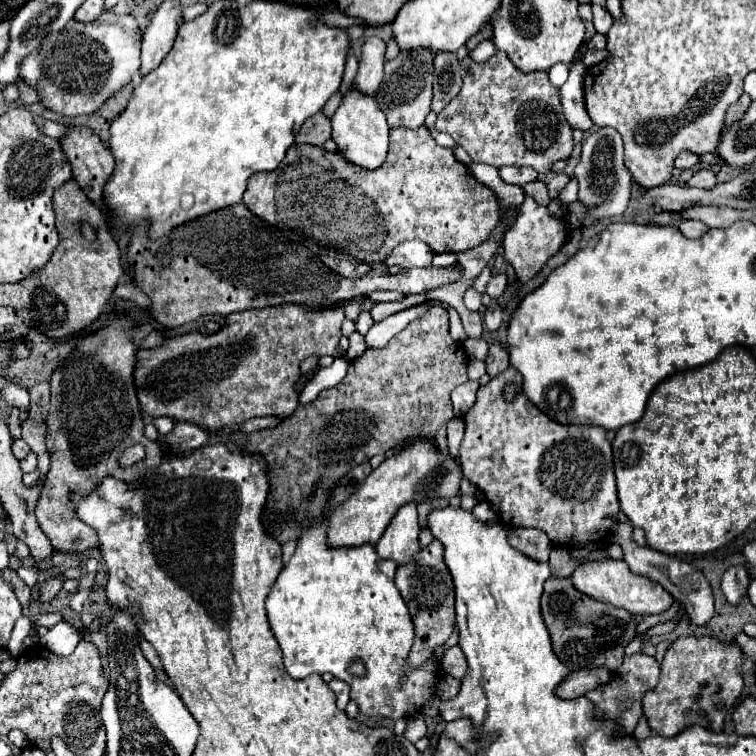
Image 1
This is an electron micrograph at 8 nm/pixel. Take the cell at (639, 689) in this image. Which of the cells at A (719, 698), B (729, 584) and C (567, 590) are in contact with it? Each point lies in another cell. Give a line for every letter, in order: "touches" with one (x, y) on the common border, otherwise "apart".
A: touches (651, 689)
B: apart
C: touches (620, 664)

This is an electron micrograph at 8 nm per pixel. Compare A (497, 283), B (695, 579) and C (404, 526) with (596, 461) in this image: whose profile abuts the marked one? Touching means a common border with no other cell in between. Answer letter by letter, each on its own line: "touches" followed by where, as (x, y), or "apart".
A: apart
B: touches (613, 530)
C: apart

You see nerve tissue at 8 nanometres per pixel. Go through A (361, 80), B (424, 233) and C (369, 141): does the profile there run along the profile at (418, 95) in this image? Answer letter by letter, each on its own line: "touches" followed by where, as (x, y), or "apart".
A: touches (382, 78)
B: touches (406, 127)
C: touches (382, 110)

